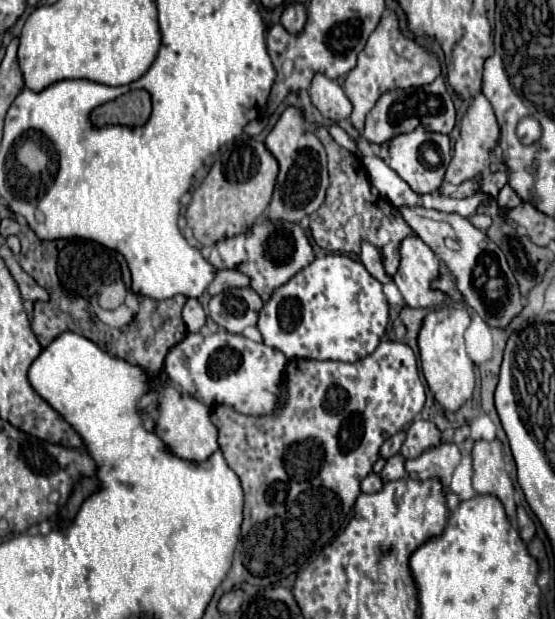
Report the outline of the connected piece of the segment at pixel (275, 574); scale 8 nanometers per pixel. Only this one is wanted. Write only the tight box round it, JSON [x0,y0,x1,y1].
[212,341,424,587]

